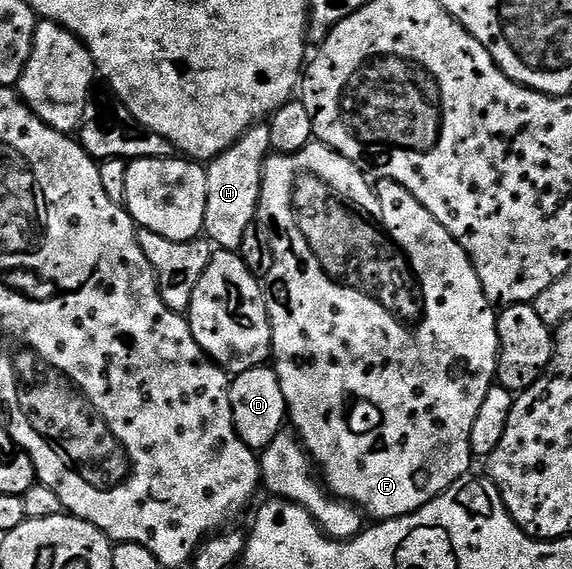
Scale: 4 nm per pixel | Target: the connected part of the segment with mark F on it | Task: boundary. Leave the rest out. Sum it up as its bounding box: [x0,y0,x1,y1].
[258,142,500,521]

